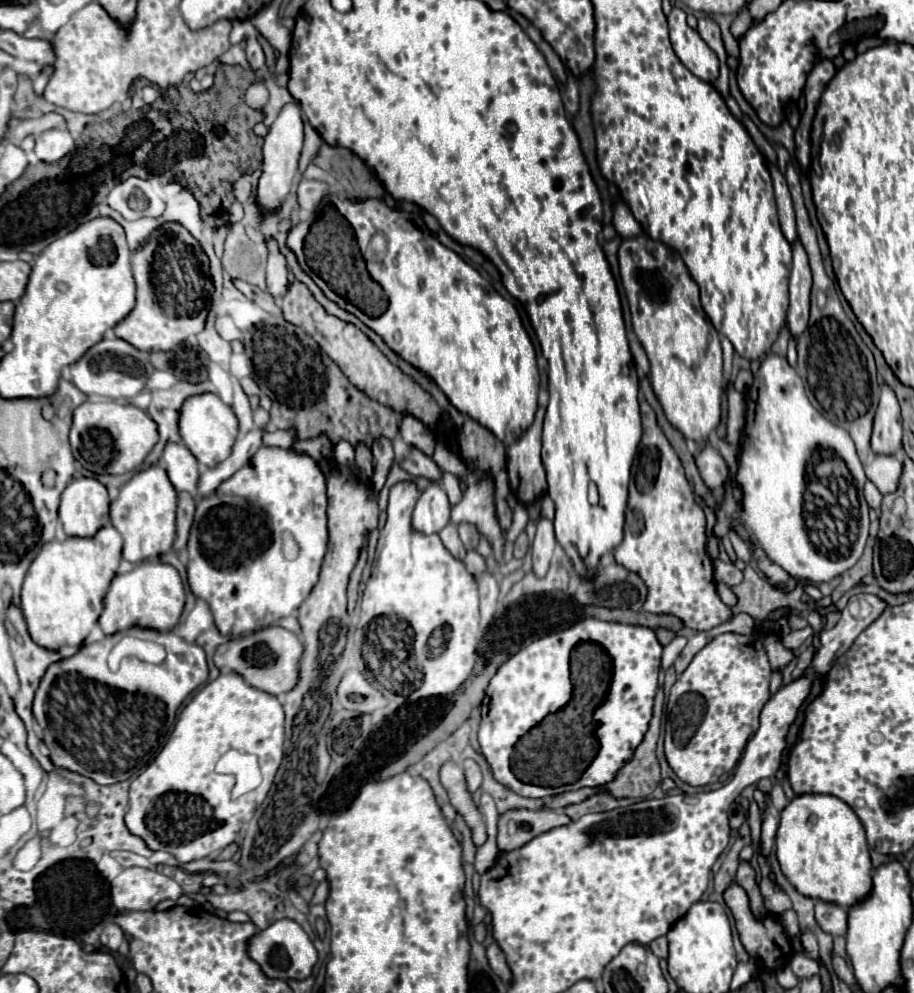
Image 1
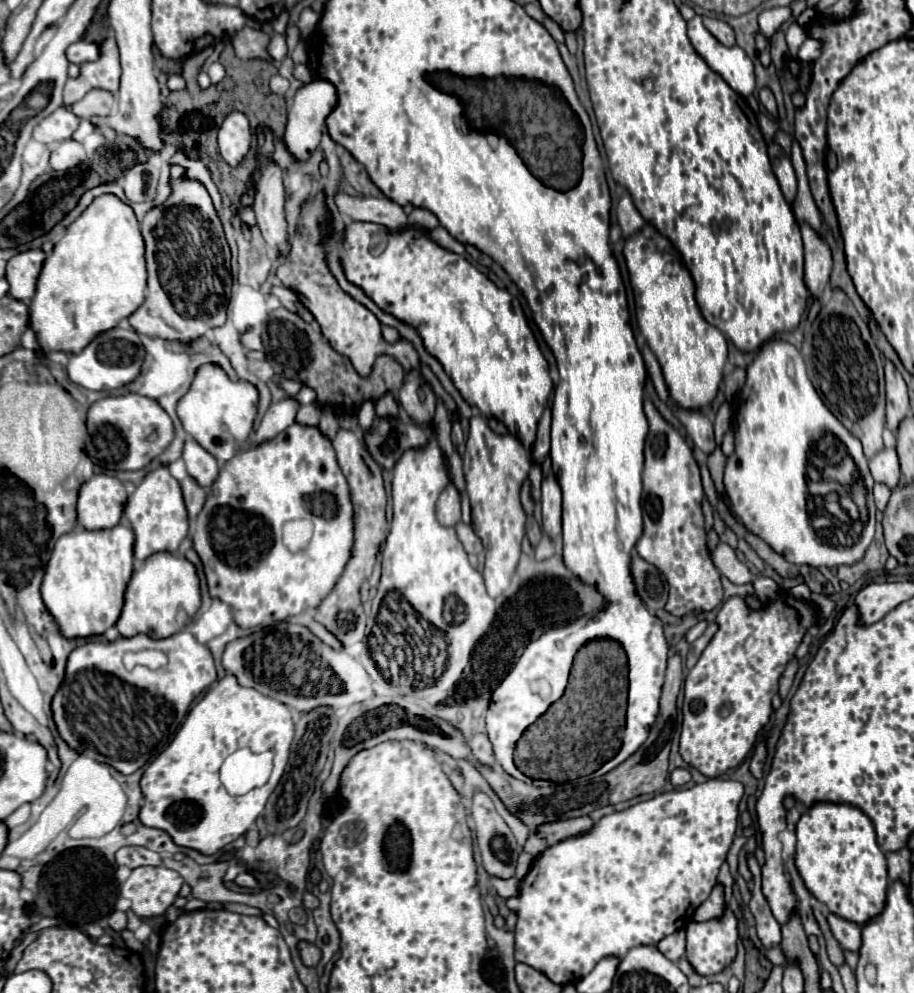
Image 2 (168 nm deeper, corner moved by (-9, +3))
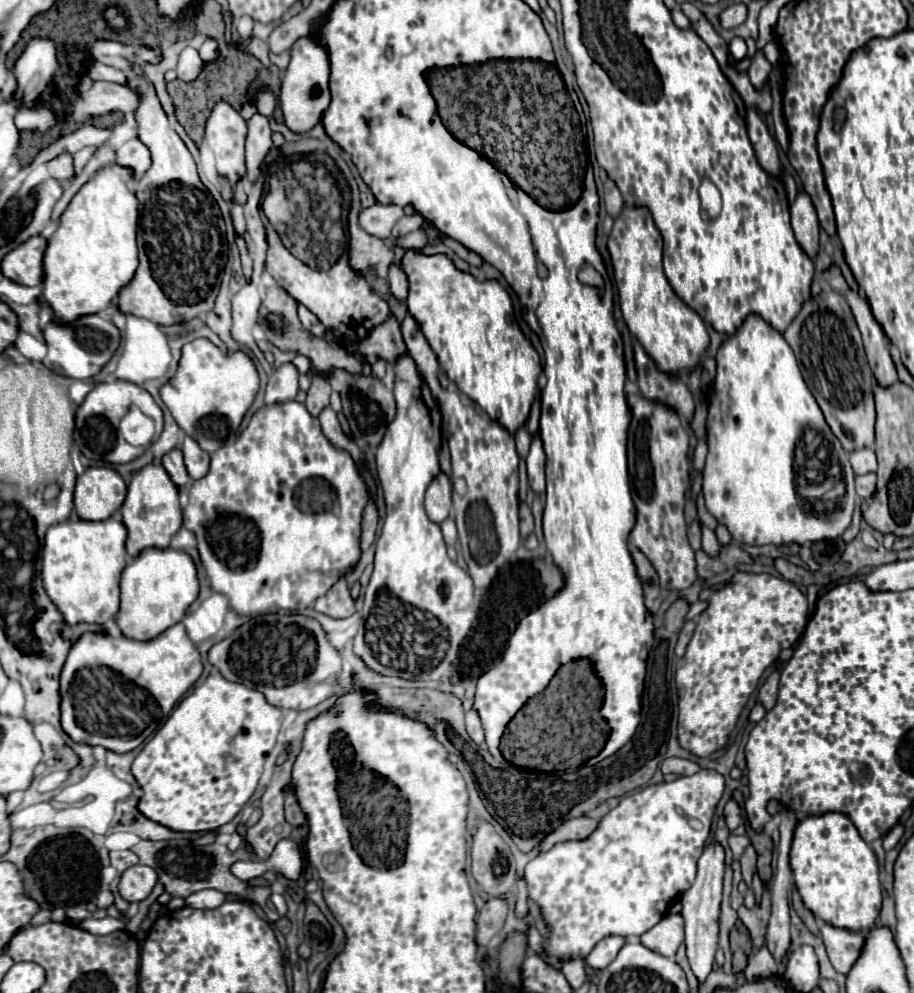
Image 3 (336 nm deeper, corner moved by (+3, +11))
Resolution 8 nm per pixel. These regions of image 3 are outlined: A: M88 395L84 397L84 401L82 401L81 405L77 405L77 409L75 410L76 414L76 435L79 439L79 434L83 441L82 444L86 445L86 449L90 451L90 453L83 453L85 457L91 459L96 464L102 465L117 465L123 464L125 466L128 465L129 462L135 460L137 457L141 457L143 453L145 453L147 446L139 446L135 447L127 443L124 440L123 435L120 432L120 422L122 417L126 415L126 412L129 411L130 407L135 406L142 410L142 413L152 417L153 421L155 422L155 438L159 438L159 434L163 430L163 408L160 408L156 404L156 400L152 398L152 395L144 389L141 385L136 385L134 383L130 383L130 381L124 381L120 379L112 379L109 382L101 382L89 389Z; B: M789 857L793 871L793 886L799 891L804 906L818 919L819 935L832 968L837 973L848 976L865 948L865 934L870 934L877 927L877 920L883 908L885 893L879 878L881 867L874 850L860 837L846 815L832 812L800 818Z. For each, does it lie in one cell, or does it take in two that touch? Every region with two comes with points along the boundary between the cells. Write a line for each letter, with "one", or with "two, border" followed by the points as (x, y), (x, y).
A: one
B: two, border (818, 921), (824, 921), (833, 926), (864, 934)

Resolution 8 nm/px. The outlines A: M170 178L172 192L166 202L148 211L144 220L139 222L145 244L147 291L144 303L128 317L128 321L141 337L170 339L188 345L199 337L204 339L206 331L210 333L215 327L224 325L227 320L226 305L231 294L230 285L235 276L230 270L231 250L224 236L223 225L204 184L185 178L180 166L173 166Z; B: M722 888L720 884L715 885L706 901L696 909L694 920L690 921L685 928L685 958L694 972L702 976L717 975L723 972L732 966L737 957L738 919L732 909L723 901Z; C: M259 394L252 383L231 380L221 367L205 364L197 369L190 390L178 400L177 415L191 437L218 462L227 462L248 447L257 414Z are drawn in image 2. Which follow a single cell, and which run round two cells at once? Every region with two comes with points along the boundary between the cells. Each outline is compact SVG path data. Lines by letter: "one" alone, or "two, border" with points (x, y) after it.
A: one
B: two, border (726, 905), (718, 916), (706, 920), (693, 920)
C: one

